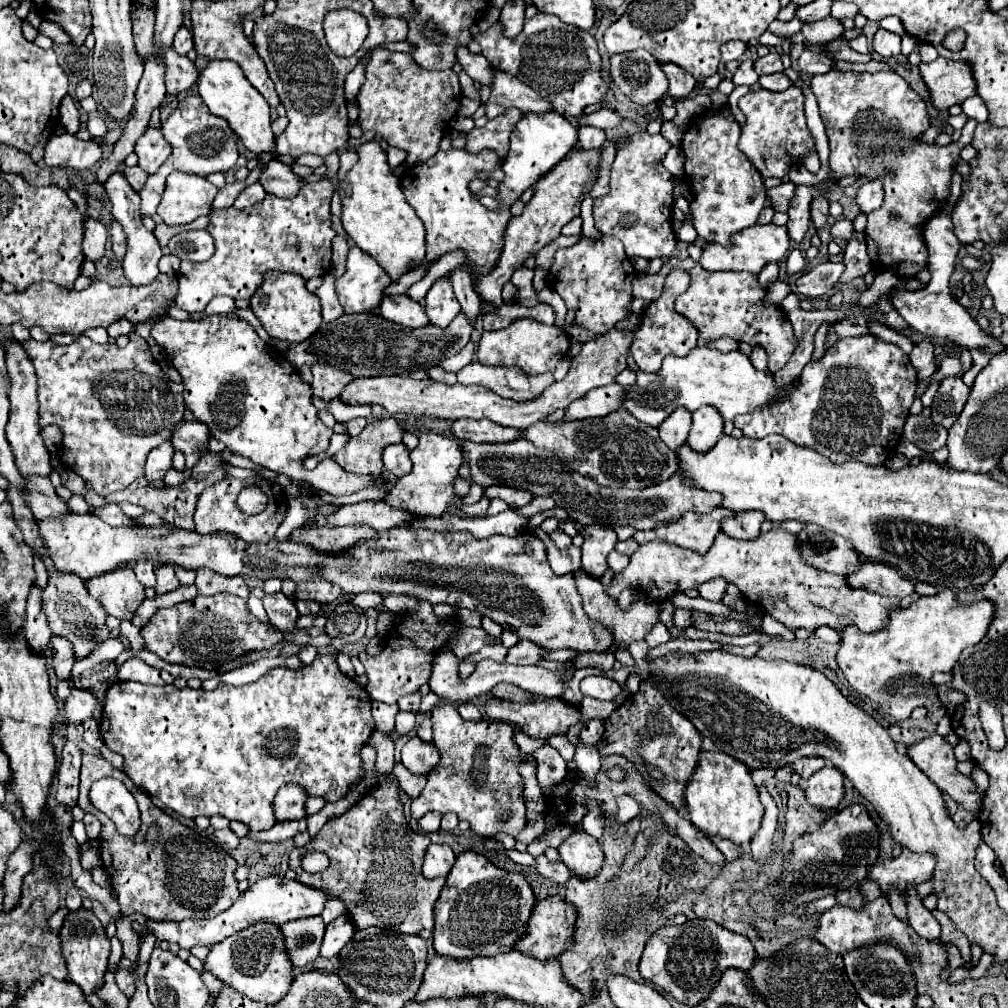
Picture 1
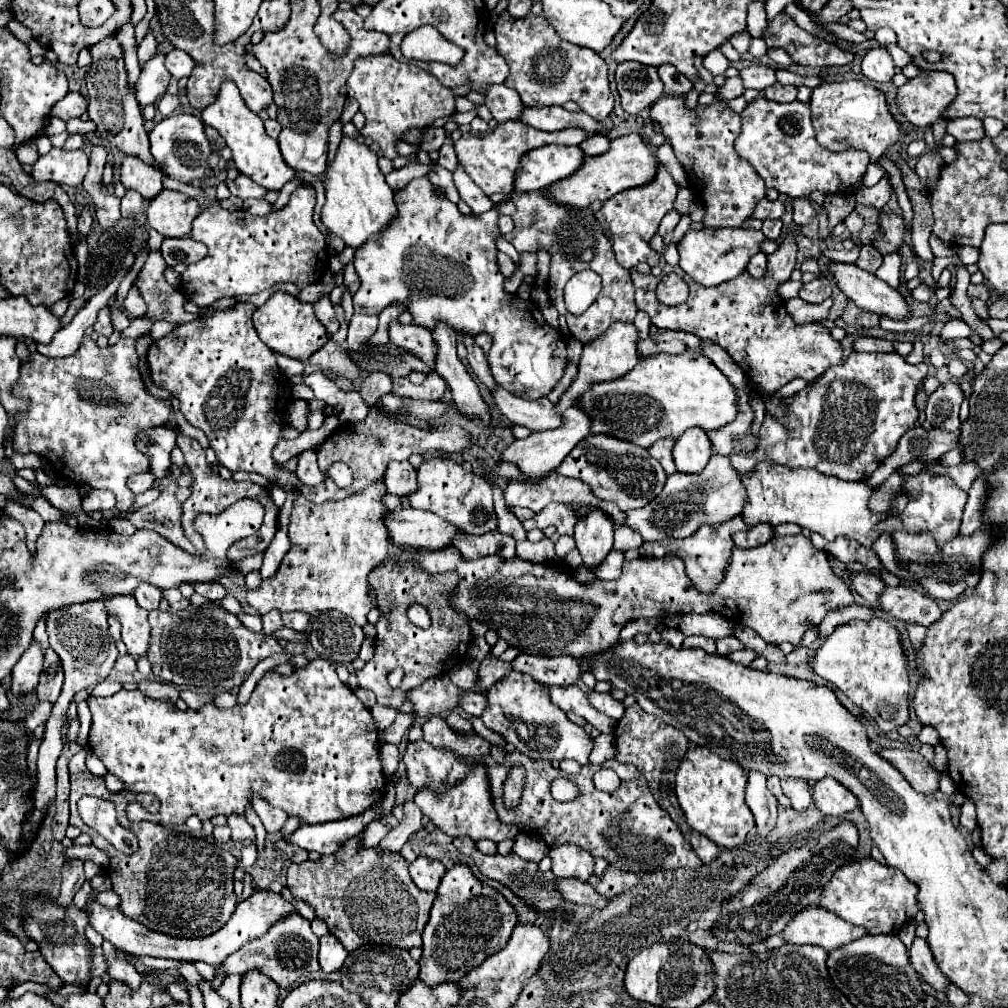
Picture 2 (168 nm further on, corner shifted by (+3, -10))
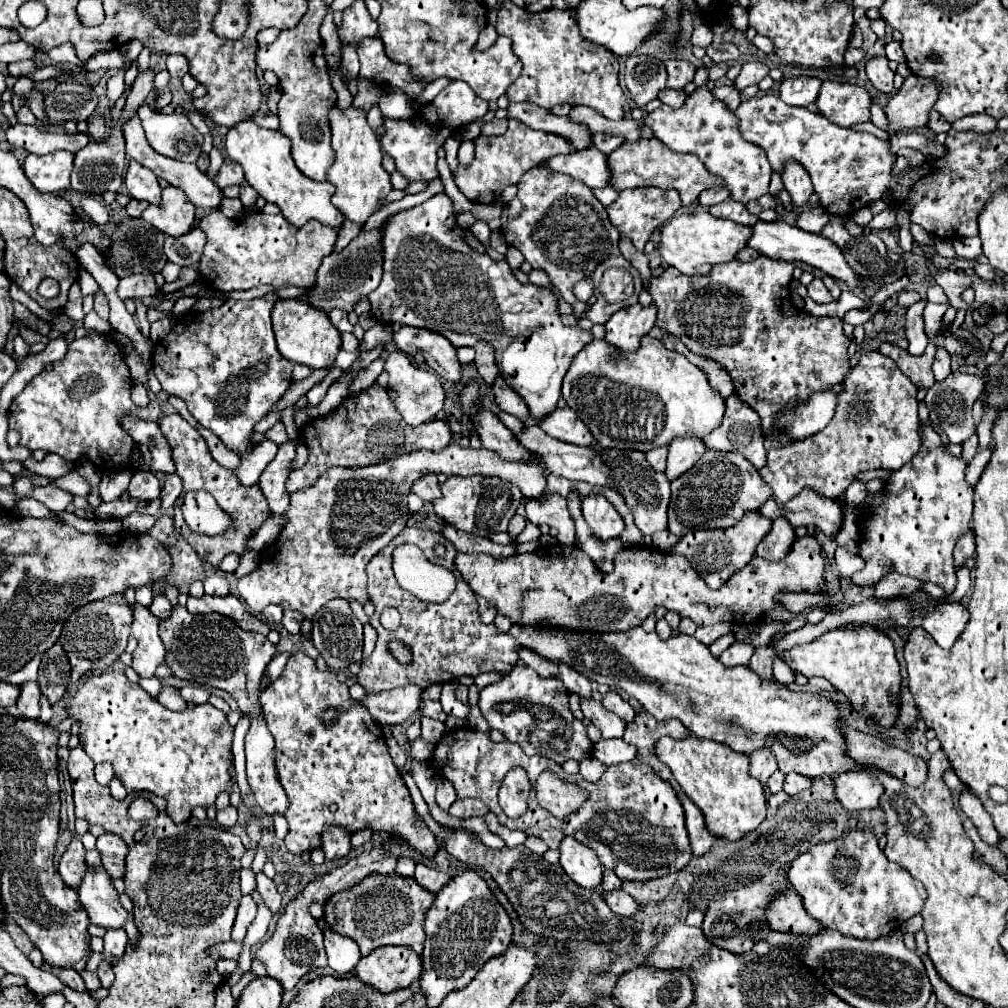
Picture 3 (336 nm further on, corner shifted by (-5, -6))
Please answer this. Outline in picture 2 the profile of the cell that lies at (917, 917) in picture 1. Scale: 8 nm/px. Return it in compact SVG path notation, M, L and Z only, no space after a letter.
M915 937L909 953L911 953L911 965L913 965L913 969L919 971L919 975L921 975L929 985L933 985L937 991L945 991L945 989L947 989L947 977L945 977L945 975L941 973L941 969L937 967L937 963L935 963L935 959L933 959L933 953L931 953L931 949L929 949L927 939Z

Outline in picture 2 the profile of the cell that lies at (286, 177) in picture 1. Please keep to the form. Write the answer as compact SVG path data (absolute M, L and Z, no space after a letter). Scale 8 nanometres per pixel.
M239 175L235 181L227 179L225 183L227 183L229 191L239 199L263 199L269 193L259 183L253 183L253 179L249 179L247 175Z

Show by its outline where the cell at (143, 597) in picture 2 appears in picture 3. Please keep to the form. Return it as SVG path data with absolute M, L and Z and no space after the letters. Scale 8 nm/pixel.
M155 595L149 611L151 611L155 617L159 617L159 619L167 619L167 617L171 615L171 603L167 601L165 595Z

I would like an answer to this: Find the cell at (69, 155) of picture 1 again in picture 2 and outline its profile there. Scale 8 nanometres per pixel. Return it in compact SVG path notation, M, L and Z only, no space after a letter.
M51 149L47 155L39 157L33 165L31 177L35 181L55 181L61 185L81 185L89 169L89 155L85 151L65 151Z

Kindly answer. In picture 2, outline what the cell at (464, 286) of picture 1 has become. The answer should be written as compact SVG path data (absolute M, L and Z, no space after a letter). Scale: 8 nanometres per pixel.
M461 333L461 341L463 341L463 345L467 347L467 361L469 361L469 365L473 367L475 375L485 383L487 389L493 389L497 383L495 383L495 379L491 377L491 371L489 371L489 365L487 365L487 359L485 359L483 349L475 343L475 337L471 337L471 335Z

